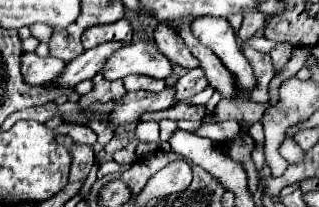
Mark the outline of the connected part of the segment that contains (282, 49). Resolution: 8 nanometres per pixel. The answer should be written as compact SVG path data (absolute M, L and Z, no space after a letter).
M277 43L273 49L271 49L271 59L273 59L273 65L275 65L275 69L281 69L287 61L289 61L289 57L291 57L291 45L287 45L287 43Z

